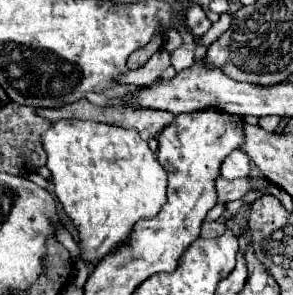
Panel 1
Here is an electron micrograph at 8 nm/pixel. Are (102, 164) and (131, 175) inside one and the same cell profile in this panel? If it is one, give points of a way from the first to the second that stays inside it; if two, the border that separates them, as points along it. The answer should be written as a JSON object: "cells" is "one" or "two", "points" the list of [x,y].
{"cells":"one","points":[[129,175]]}

